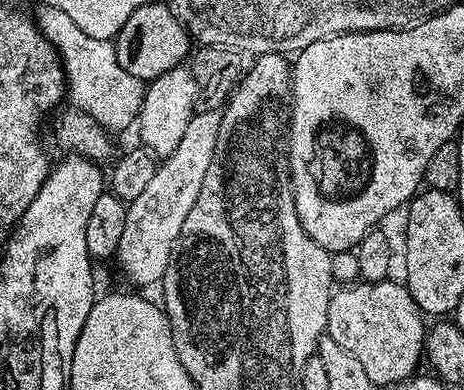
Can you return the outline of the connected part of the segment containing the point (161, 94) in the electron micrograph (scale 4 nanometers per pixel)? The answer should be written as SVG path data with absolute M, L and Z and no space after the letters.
M183 64L164 72L164 76L153 79L146 86L146 95L138 113L136 131L142 137L141 145L154 155L155 159L167 158L176 152L176 144L180 144L188 120L192 120L196 113L194 105L198 102L199 79L189 65Z

